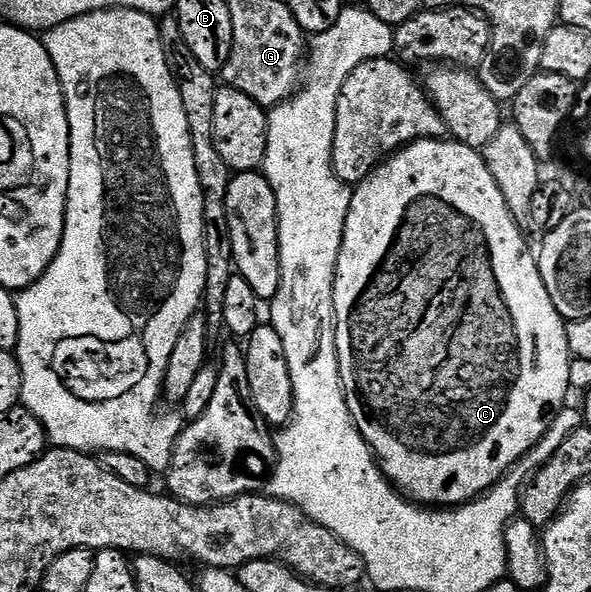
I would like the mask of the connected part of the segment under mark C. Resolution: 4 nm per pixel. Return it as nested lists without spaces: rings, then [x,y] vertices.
[[[424,140],[404,146],[402,150],[392,154],[390,158],[376,166],[375,171],[367,179],[354,187],[351,195],[351,207],[345,220],[345,232],[339,253],[339,263],[335,265],[335,323],[337,324],[335,343],[339,357],[339,375],[345,392],[347,407],[353,416],[355,427],[358,428],[363,439],[369,444],[371,453],[375,455],[376,462],[383,470],[383,475],[403,497],[410,498],[416,504],[422,504],[428,508],[454,508],[463,505],[465,502],[473,502],[476,498],[486,494],[511,467],[517,465],[538,444],[541,436],[545,436],[551,419],[564,409],[566,402],[563,401],[566,400],[567,394],[572,393],[569,384],[569,368],[573,361],[573,355],[571,353],[569,326],[568,323],[563,321],[563,317],[557,312],[557,308],[553,308],[553,300],[549,300],[545,280],[541,280],[536,255],[533,253],[532,247],[531,250],[527,247],[527,242],[523,239],[523,234],[519,230],[522,230],[520,223],[516,222],[514,216],[509,212],[509,204],[505,204],[505,196],[501,196],[501,188],[497,188],[497,180],[493,180],[493,176],[489,176],[489,168],[485,164],[482,153],[454,140]]]

